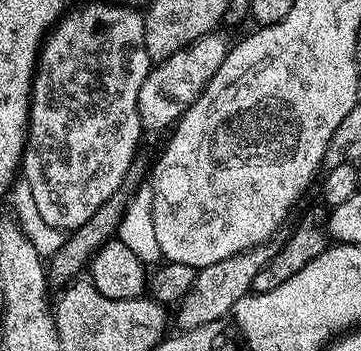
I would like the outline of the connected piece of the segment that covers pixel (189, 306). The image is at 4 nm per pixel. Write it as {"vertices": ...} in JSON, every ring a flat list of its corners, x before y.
{"vertices":[[266,242,258,244,256,248,249,248,246,252,235,254,223,262,215,262,206,268,198,268,197,277,191,290,187,290,187,294,175,308,178,329,181,332,190,332,199,326,207,326,219,318,229,316,233,311,235,302,239,302,239,298,250,295,256,274,272,262,277,250,278,245,276,243]]}

